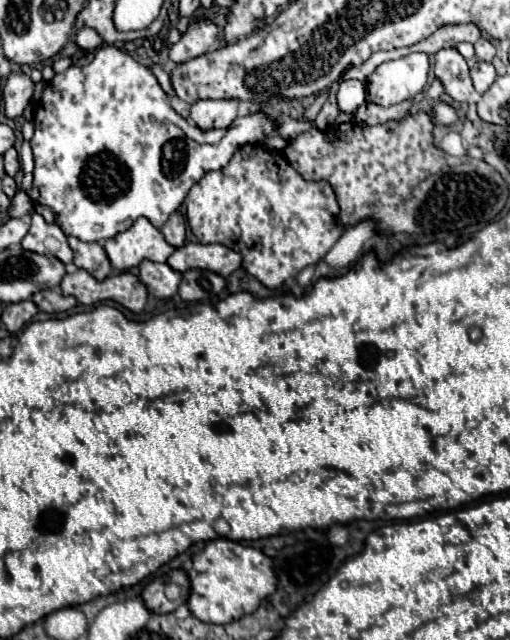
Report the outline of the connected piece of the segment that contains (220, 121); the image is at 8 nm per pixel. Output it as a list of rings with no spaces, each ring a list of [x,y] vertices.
[[[221,98],[221,100],[197,100],[191,106],[191,120],[199,128],[227,128],[237,118],[239,100]]]

